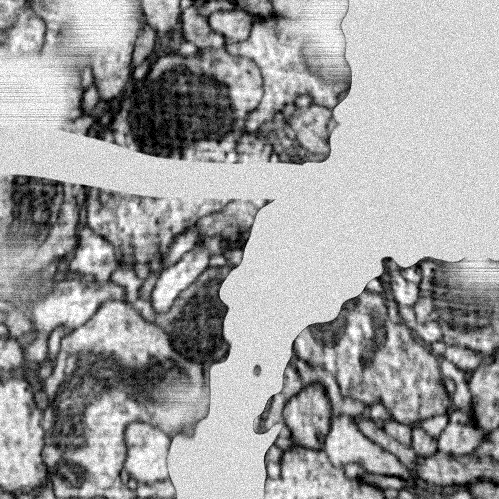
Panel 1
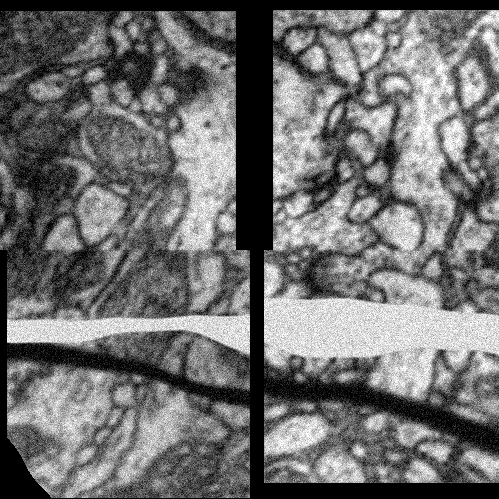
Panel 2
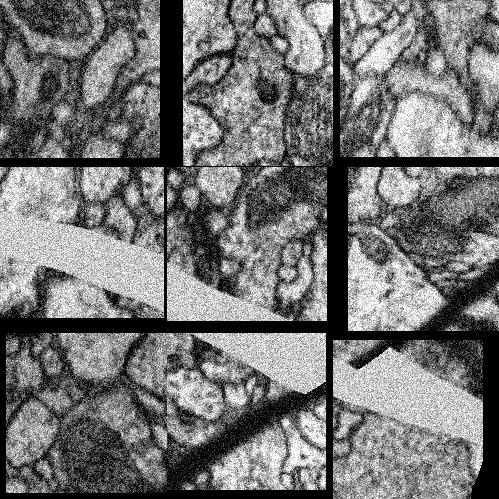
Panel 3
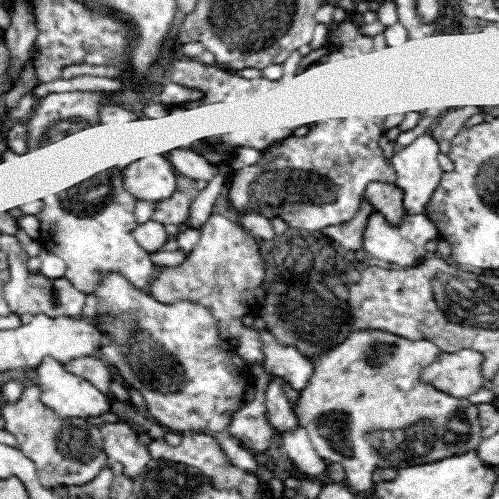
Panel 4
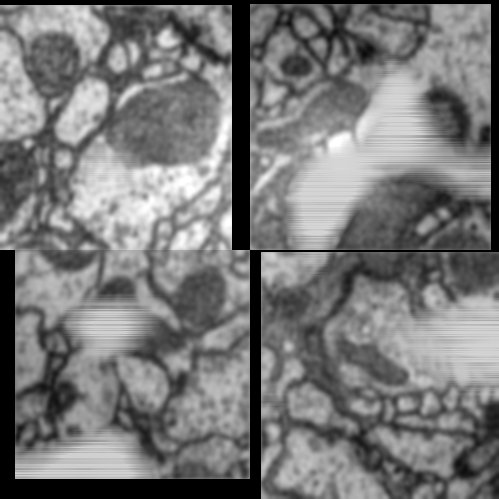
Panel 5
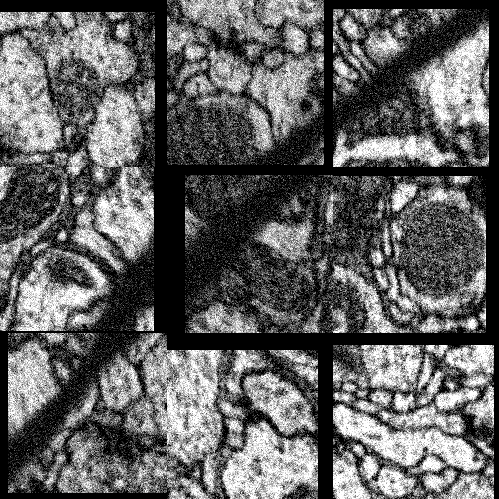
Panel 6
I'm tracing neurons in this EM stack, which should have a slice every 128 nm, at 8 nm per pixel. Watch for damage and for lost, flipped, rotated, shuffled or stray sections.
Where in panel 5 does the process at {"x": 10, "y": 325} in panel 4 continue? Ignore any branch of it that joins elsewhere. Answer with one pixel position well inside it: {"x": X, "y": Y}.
{"x": 194, "y": 57}

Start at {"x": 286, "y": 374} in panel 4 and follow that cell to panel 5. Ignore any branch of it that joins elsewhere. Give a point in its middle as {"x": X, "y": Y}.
{"x": 186, "y": 241}

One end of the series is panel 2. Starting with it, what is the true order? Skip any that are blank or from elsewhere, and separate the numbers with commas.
2, 3, 5, 6, 1, 4

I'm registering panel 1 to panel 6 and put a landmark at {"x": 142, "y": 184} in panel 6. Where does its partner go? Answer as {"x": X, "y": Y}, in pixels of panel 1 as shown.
{"x": 124, "y": 131}

